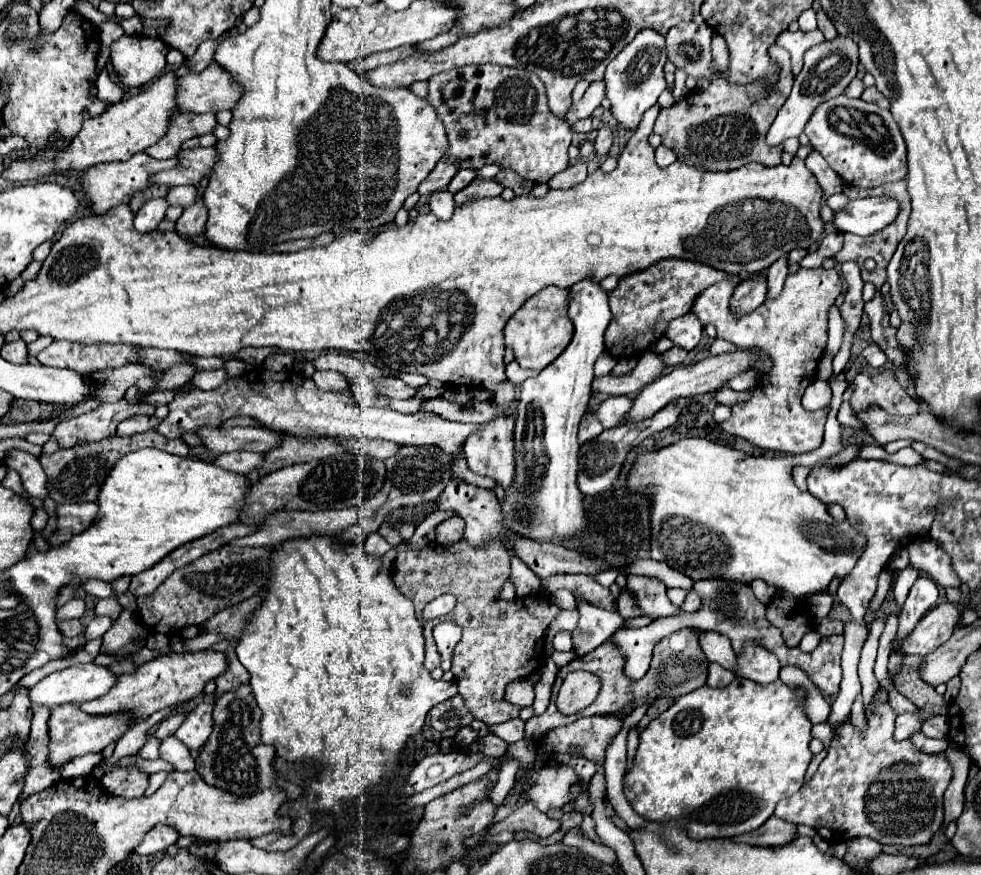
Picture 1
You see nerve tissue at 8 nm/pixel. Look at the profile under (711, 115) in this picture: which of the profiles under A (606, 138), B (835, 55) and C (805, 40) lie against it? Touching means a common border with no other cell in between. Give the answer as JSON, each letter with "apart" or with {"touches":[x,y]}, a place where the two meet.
{"A":"apart","B":{"touches":[776,115]},"C":{"touches":[781,46]}}

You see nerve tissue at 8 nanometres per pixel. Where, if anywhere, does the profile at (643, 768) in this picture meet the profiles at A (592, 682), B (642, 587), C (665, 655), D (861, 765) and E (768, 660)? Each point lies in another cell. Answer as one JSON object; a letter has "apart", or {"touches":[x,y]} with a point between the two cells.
{"A":"apart","B":"apart","C":{"touches":[690,691]},"D":{"touches":[785,798]},"E":{"touches":[757,682]}}

